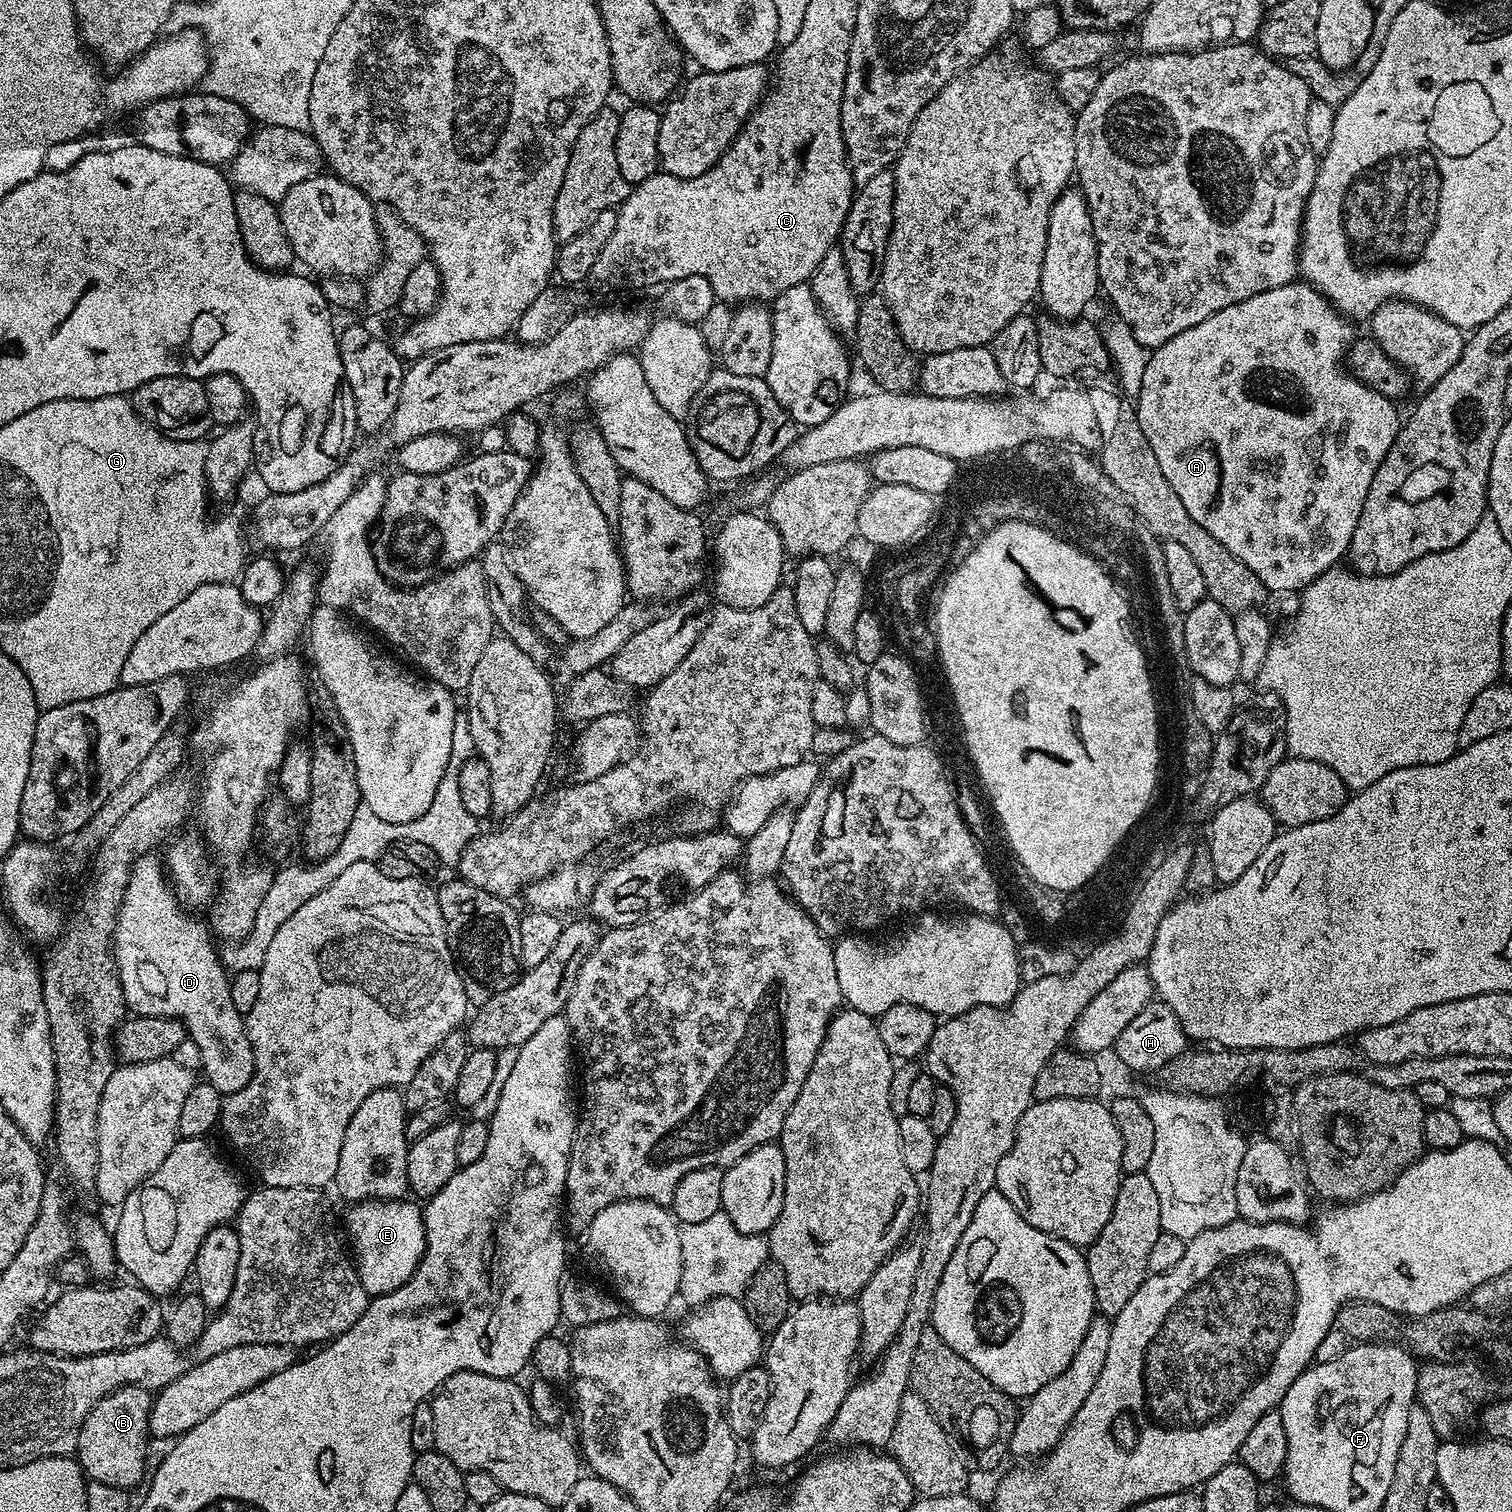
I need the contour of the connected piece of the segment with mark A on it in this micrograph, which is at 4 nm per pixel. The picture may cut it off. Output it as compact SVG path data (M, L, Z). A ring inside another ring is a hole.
M1293 282L1286 286L1278 286L1274 290L1262 290L1262 294L1246 298L1246 302L1234 302L1234 306L1218 310L1218 314L1210 314L1206 322L1198 322L1198 326L1190 326L1190 330L1174 334L1170 342L1155 348L1149 355L1152 357L1143 361L1146 375L1142 378L1142 390L1140 395L1135 397L1134 403L1138 423L1149 439L1150 447L1162 466L1163 474L1166 474L1170 486L1186 506L1189 516L1203 529L1208 530L1214 538L1218 538L1231 554L1241 559L1272 594L1299 593L1323 572L1337 567L1345 559L1374 474L1400 432L1402 414L1400 416L1399 410L1392 405L1395 404L1393 397L1384 396L1378 390L1364 384L1344 365L1348 345L1354 339L1352 327L1353 321L1342 316L1319 290L1307 282Z

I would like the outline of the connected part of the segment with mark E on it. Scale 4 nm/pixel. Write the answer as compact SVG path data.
M407 1200L399 1201L361 1201L355 1203L348 1216L348 1230L352 1238L352 1254L363 1288L369 1297L392 1293L413 1276L425 1252L425 1226L423 1211L420 1206Z

